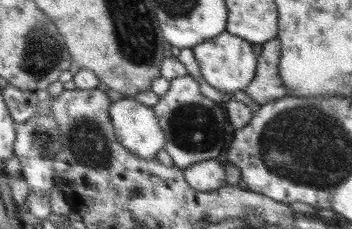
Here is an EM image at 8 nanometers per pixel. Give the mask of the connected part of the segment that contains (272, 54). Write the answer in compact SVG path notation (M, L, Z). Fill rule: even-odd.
M272 37L263 45L262 52L257 56L255 77L250 82L247 91L249 97L261 107L274 100L286 97L284 82L278 74L280 60L280 41Z

